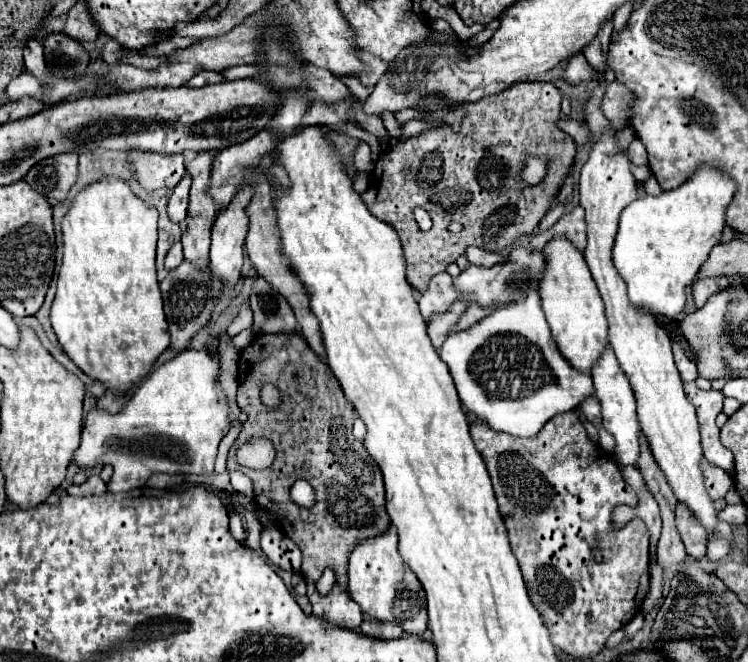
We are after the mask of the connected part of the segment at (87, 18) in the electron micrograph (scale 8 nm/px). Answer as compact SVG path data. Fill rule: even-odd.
M77 1L73 5L73 9L67 13L63 33L67 33L67 37L71 37L79 43L93 43L97 39L99 29L91 21L91 15L87 13L87 7L83 1Z

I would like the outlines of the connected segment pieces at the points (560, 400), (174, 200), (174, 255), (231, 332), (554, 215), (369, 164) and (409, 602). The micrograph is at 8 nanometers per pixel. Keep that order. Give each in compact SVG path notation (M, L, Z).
M533 287L525 301L499 307L475 325L451 333L439 349L439 357L451 371L463 407L493 431L513 437L535 437L551 417L575 409L593 391L591 375L571 369L553 343L541 299Z
M185 175L177 187L171 191L167 213L173 223L183 223L189 207L189 189L191 189L191 175Z
M175 243L175 245L169 249L167 257L165 257L165 269L171 271L171 269L175 269L179 263L183 263L183 251L181 251L181 243Z
M244 303L239 313L227 329L227 334L231 337L239 334L241 331L250 329L253 325L253 312L248 303Z
M558 204L555 207L551 208L541 220L538 226L539 230L543 231L551 228L564 213L564 205Z
M361 143L355 151L355 167L363 173L369 173L373 169L373 159L371 159L371 149L367 143Z
M391 525L385 535L377 535L373 539L367 539L367 543L359 543L355 551L349 557L349 595L351 599L367 613L369 617L377 621L387 621L393 625L399 625L405 635L423 637L427 631L427 603L425 603L425 591L421 583L415 579L415 575L403 565L403 559L397 551L397 531Z

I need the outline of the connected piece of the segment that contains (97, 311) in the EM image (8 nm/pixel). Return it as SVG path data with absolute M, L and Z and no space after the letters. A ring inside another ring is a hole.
M101 177L95 183L85 185L73 199L73 205L69 207L67 215L63 217L63 263L61 263L61 271L59 271L59 279L57 279L57 293L55 293L55 301L51 307L51 325L53 331L59 339L59 345L63 347L63 351L71 357L71 361L89 377L105 383L107 389L115 389L115 391L127 391L131 385L139 383L151 369L151 365L155 363L155 359L169 347L169 331L167 331L167 319L163 313L163 299L159 293L159 281L157 281L157 269L155 269L155 243L157 243L157 209L143 201L141 197L137 197L133 193L133 189L129 187L129 183L121 177Z

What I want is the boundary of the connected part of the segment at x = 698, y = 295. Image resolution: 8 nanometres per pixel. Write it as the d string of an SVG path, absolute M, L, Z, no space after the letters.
M699 277L693 283L693 299L697 307L703 307L703 303L717 291L723 291L731 283L729 277Z

